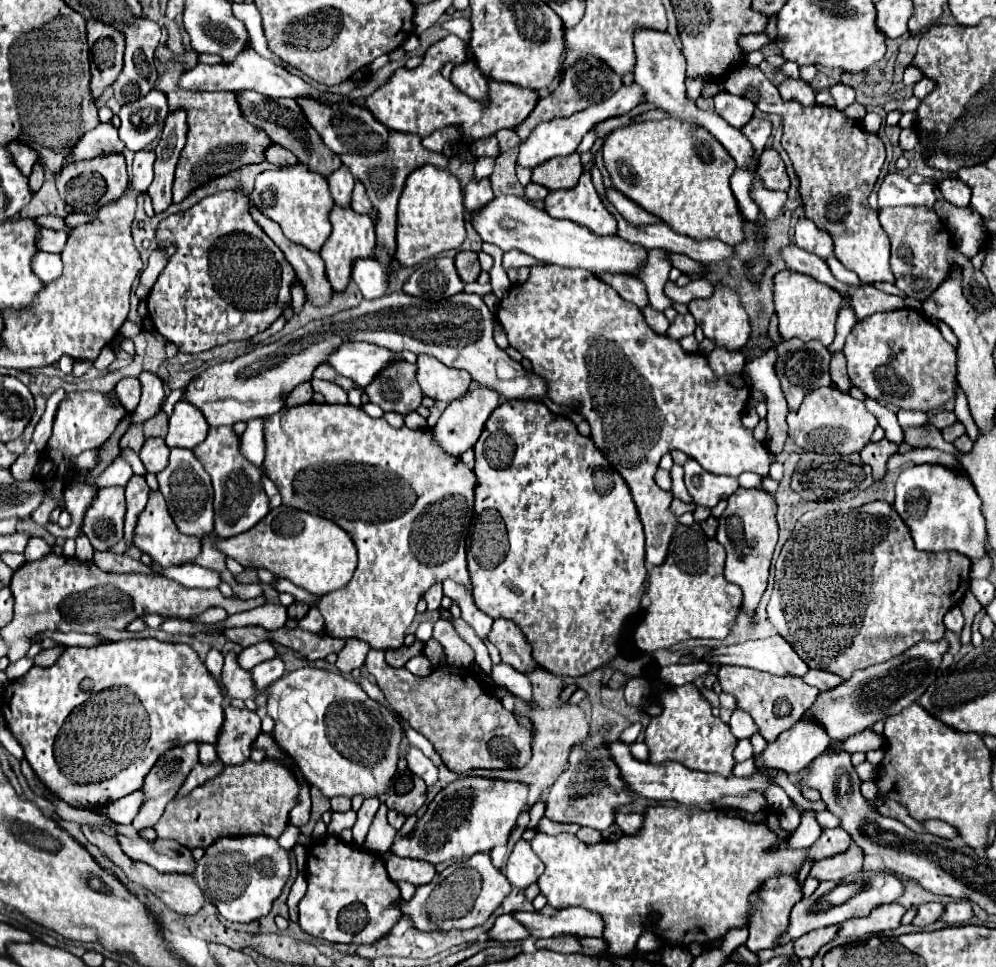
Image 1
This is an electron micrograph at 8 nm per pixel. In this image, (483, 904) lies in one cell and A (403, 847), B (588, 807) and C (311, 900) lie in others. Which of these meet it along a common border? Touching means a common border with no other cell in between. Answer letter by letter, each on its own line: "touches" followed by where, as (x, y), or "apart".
A: touches (473, 854)
B: apart
C: touches (400, 907)

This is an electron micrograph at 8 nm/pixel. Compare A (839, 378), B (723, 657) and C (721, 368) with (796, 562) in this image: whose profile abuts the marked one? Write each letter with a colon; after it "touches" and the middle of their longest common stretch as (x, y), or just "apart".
A: apart
B: touches (795, 650)
C: apart

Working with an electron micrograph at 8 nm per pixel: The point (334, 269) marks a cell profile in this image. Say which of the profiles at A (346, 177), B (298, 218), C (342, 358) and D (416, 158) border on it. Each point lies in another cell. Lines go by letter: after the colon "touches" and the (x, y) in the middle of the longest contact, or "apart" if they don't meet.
A: touches (342, 205)
B: touches (331, 228)
C: apart
D: touches (374, 234)

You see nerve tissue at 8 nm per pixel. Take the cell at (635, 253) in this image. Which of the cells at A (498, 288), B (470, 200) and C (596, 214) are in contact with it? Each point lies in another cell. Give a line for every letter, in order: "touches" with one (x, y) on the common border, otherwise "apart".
A: touches (494, 244)
B: touches (482, 207)
C: touches (583, 226)

